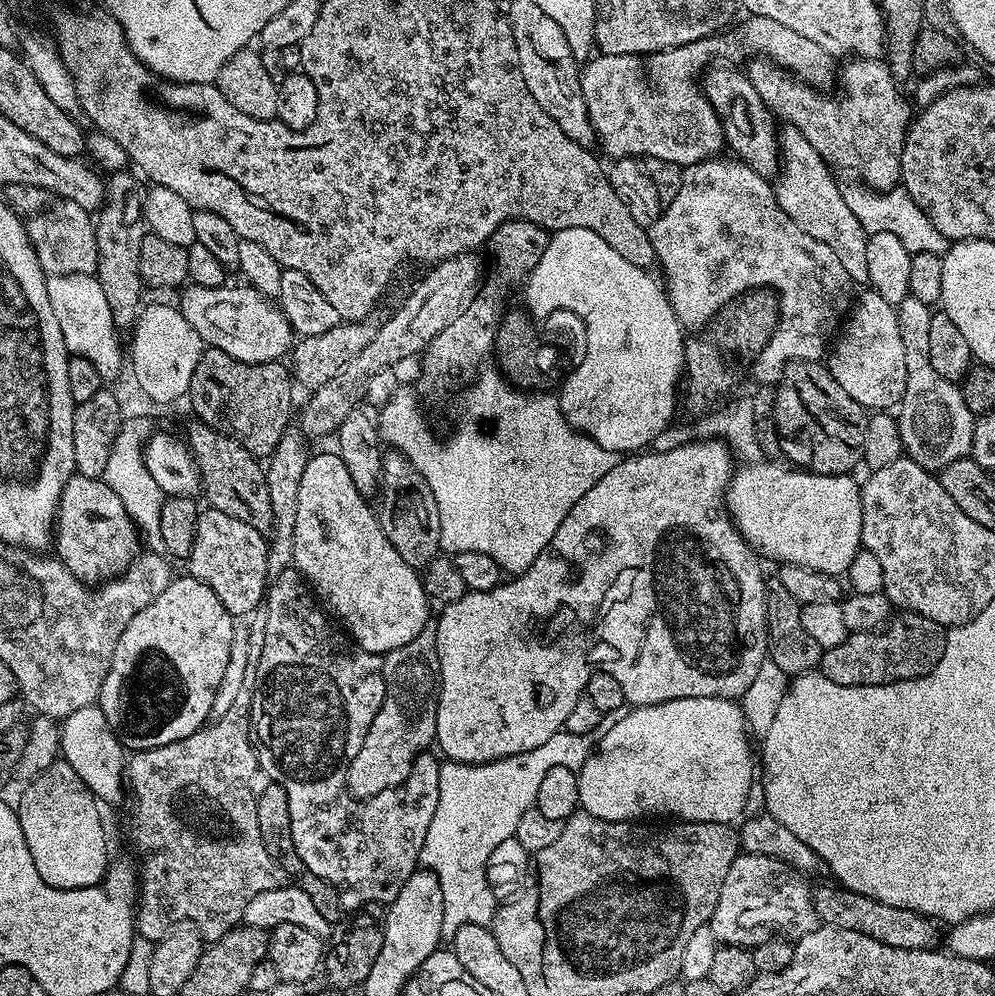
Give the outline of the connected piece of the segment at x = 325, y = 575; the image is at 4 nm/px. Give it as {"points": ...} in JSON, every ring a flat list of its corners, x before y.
{"points":[[339,451,309,455,306,474,302,474,302,490,298,494,292,558,300,575,322,601,323,607,347,629,352,639,368,653,382,656,408,642,414,642,414,638,418,638,418,634,429,627,430,597,424,592,421,573,402,562,402,554,394,550,390,538,386,538,382,530,373,505,371,508,368,504,371,503,354,486]]}

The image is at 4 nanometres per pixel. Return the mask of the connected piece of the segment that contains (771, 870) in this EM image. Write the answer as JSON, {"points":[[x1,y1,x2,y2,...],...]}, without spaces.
{"points":[[741,854,736,857,734,866,726,874,726,882,722,882,722,890,718,894,718,906,714,910,710,927,714,938,724,946,733,948,757,948,762,942,773,939,774,934,784,938,799,938,810,934,818,926,816,907,812,905,813,889,803,875,769,856,758,854]]}

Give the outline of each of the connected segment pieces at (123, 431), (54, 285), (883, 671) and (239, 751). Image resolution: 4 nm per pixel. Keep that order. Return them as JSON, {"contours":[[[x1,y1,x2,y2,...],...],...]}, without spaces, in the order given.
{"contours":[[[136,416,133,420,125,419,120,426,120,432,116,436,114,446,110,450,110,462,106,462,103,480,122,498,130,518,136,524,141,537,152,538,160,535,160,511,164,505,166,496,160,492,157,482,150,476,150,472,144,465,144,447,149,437,154,432,154,426,144,416]],[[95,275,48,276,47,281,50,306,54,310,54,318,58,318,58,326,62,326,64,345,69,353,90,358,101,381,118,379,120,371,123,368,125,371,126,368,126,352,125,349,124,352,120,349,121,333,110,314,110,302,106,302,106,294,102,294,102,286,97,282]],[[897,611,883,628,874,632,849,632,848,637,833,648,827,649,819,662,819,671,832,682,842,686,874,686,875,684,896,684,899,680,913,680,926,675,942,658,946,650,945,625,934,622,917,612]],[[250,638,244,648,248,648,249,660,245,665,245,681,234,698,233,705,225,714,217,717,212,723,205,725,192,735,188,735,178,742,167,743,166,746,139,749,135,751,126,764,126,782,130,796,134,798,134,812,130,818,130,836,134,839,136,846,135,859,138,861,138,903,134,913,134,928,139,939,157,941,164,937,164,933,173,924,190,923,198,926,201,936,205,941,220,940,231,928,237,927,244,919,246,906,258,894,266,890,281,888,286,884,286,873,280,867,280,863,266,850,265,842,262,840,262,832,259,829,257,812,257,793,252,790,254,776,259,771,259,760,256,756,255,743,252,737,252,700,258,680,258,664,261,661,261,646,263,641,258,638]]]}

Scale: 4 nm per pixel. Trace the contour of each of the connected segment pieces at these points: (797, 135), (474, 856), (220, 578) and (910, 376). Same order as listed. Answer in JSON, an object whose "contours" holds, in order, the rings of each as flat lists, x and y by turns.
{"contours":[[[781,127,778,139,782,171,774,180,776,204,782,206,782,210,786,210,788,217,794,222,798,222,802,226,802,230,806,230,806,234,810,234,810,238,818,238,818,242,826,242,826,246,830,246,830,250,834,250,834,254,838,254,838,262,842,262,842,266,846,266,848,277,857,285,867,285,866,246,868,245,869,233,865,232,862,222,858,222,858,218,850,212,850,206,842,198,841,185,836,184,835,178,832,177,834,175,833,169,824,161,822,154,818,154,818,150,814,150,814,146,810,146,810,142,806,142,806,138,802,138,802,134,797,128]],[[582,698,570,710,570,718,566,718,564,728,550,738,550,742,542,742,529,752,507,756,501,760,492,760,489,764,458,764,444,762,440,768,440,777,435,777,438,786,438,810,434,810,434,819,430,821,430,830,426,830,426,842,420,851,420,864,431,868,436,873,438,882,442,886,444,899,444,936,452,937,455,932,467,924,491,925,496,917,498,897,492,891,490,882,486,878,486,862,490,854,494,854,494,846,498,842,506,842,506,838,515,836,518,822,522,822,522,814,526,814,534,807,538,798,538,785,542,777,554,766,566,766,579,773,580,767,588,761,590,747,576,732,588,732,596,728,602,720,602,714,587,698]],[[208,506,196,517,196,533,192,549,186,561,187,571,196,580,202,581,214,594,218,594,218,602,226,606,226,610,232,617,248,616,256,607,263,605,266,600,266,593,270,583,268,575,268,546,269,541,265,533,260,532,254,526,242,522,242,518,234,518,222,510]],[[909,295,901,304,895,305,895,310,898,334,902,334,902,346,906,354,906,390,898,405,900,441,904,444,907,459,918,462,918,466,936,474,940,469,965,459,971,453,977,417,966,406,959,387,953,381,942,378,942,374,938,374,938,370,930,366,930,318,933,314,930,305,918,302,918,298]]]}

